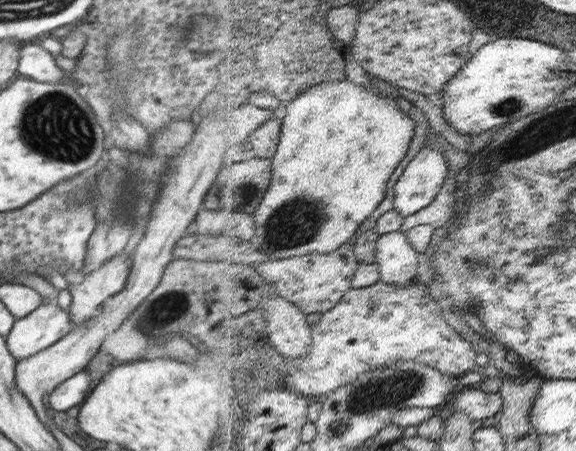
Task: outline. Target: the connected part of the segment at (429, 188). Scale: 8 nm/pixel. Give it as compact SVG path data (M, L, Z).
M426 142L394 186L394 208L408 217L431 206L444 189L450 169L442 148Z

